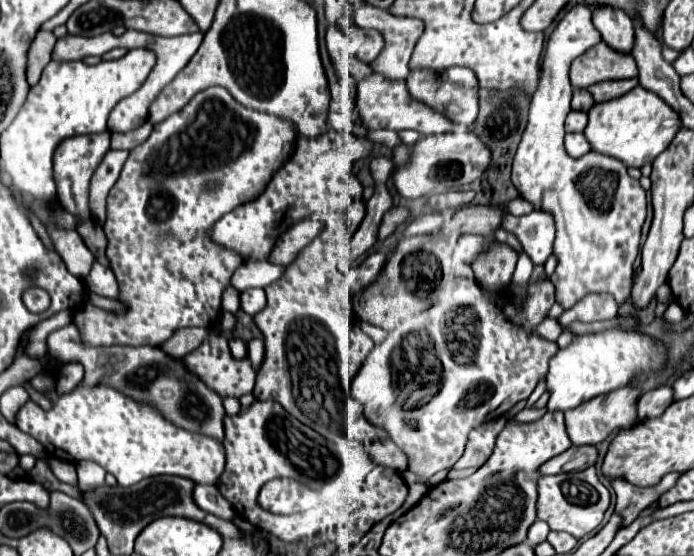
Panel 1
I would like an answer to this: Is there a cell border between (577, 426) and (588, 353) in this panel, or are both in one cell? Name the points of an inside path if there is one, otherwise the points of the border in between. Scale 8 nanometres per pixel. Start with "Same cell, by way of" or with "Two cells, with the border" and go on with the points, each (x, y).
Two cells, with the border (565, 412), (578, 407), (578, 405), (590, 399), (597, 398), (598, 395), (609, 394), (610, 391), (618, 390), (620, 387), (629, 386), (632, 383)

